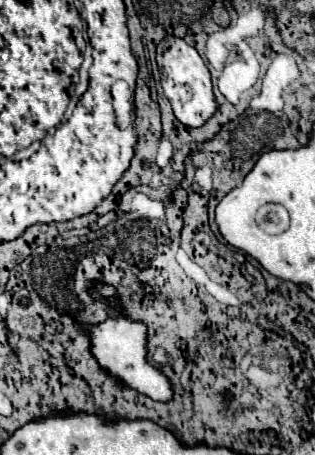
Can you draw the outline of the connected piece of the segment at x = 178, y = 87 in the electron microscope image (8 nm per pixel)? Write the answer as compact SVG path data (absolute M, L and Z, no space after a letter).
M168 35L158 43L156 49L156 63L160 69L160 83L164 89L166 99L172 105L172 111L176 115L176 119L186 125L186 127L202 127L218 109L214 91L212 91L212 79L210 79L210 71L206 67L206 63L202 61L202 57L198 55L198 51L188 45L184 39Z

